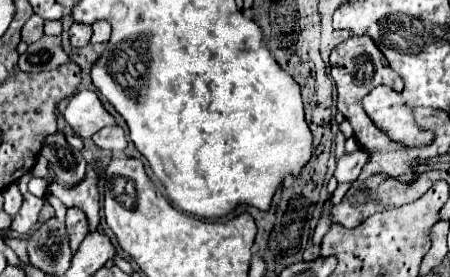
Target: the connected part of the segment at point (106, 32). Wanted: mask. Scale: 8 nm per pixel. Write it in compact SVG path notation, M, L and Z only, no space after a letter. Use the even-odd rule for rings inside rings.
M98 20L98 22L94 22L92 28L94 28L94 36L92 36L90 44L98 44L98 42L108 42L108 40L110 40L110 32L112 32L112 28L110 28L110 24L108 24L106 20Z

